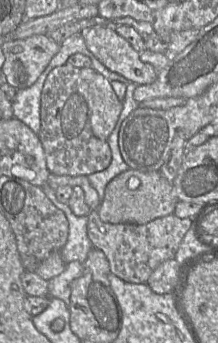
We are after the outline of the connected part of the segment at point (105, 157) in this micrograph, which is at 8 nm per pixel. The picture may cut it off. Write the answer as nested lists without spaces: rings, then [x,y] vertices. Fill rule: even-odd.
[[[70,64],[55,67],[47,76],[41,92],[40,119],[38,134],[50,173],[59,176],[88,176],[108,168],[111,150],[107,141],[97,138],[91,128],[91,98],[89,84],[96,71],[92,67],[77,68]]]

